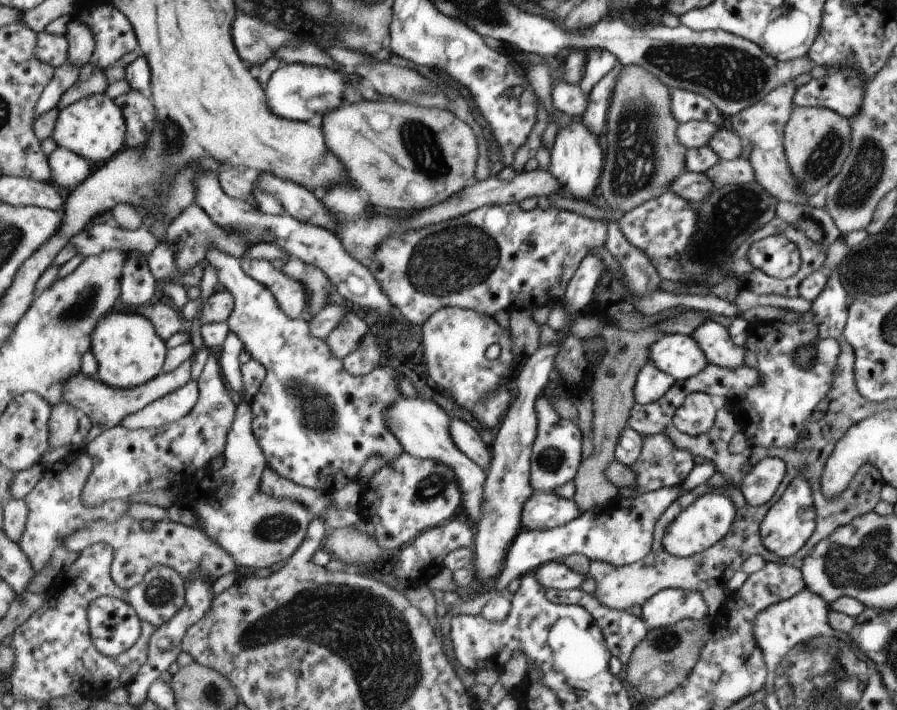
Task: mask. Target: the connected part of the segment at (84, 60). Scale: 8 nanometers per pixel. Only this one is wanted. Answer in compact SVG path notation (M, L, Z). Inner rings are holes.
M78 12L51 22L46 32L65 36L69 40L69 61L75 67L85 67L92 60L96 41L92 31L80 20Z

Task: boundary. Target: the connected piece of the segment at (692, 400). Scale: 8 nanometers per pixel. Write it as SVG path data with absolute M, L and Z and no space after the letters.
M690 393L675 410L670 425L686 436L706 434L714 426L715 412L706 393Z

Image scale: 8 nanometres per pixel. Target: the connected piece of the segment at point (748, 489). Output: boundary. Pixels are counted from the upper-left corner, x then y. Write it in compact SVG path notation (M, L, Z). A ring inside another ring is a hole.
M779 455L760 459L740 479L738 488L750 506L760 506L771 499L786 470L786 464Z

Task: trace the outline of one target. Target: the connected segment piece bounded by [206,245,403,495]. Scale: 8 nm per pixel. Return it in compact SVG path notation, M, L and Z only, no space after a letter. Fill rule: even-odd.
M214 245L207 252L206 260L217 269L219 284L233 294L236 303L228 321L230 330L240 337L252 359L260 361L268 371L262 390L251 400L251 406L255 416L254 432L269 467L294 484L333 495L356 480L357 468L365 463L367 456L377 454L385 463L398 457L403 448L386 430L383 417L387 406L399 396L393 370L379 365L370 374L351 375L344 367L344 360L333 356L325 339L311 337L310 322L288 318L271 290L246 274L242 259Z

